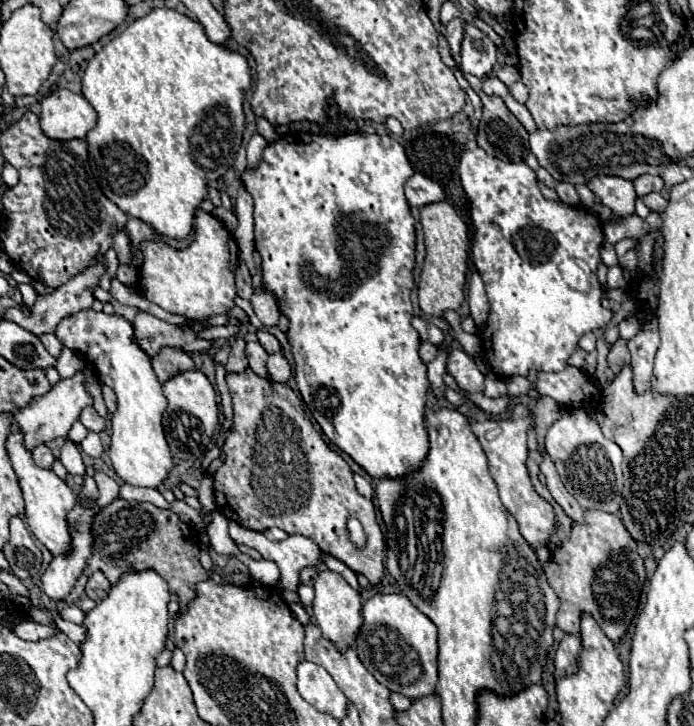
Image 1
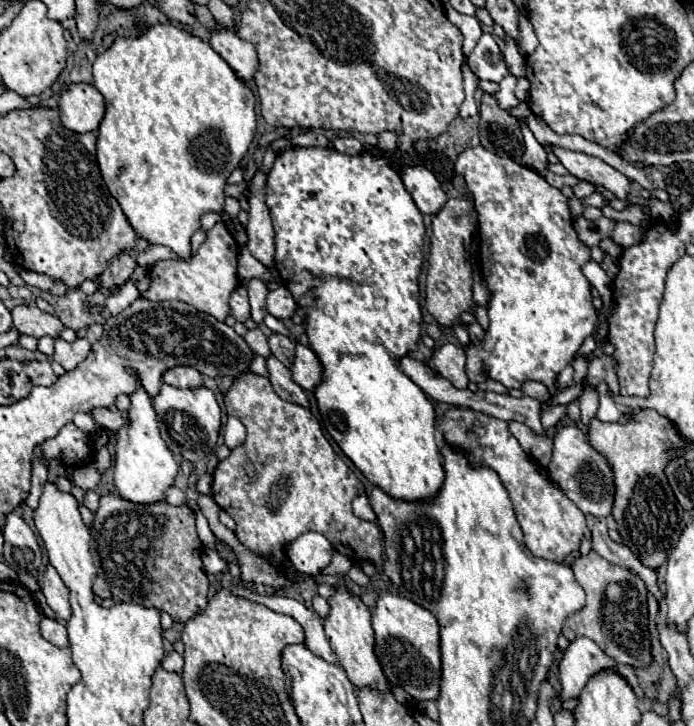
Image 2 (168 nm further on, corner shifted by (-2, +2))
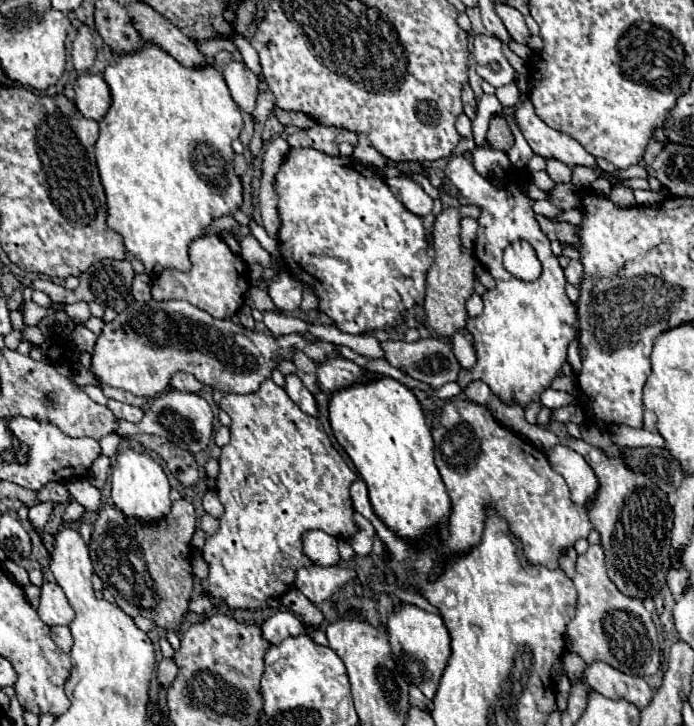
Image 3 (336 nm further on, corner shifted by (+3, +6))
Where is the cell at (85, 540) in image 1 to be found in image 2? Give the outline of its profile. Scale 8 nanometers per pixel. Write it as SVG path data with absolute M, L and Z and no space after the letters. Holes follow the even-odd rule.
M47 566L45 576L43 576L43 588L41 588L49 608L55 612L57 620L61 624L67 624L71 618L71 606L69 606L69 590L63 584L63 580L59 578L57 570Z

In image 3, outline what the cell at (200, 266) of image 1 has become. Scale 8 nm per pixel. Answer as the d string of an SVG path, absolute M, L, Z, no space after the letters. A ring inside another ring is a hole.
M204 234L196 240L192 240L190 244L190 262L192 268L188 272L178 272L176 268L166 268L162 270L156 280L152 282L152 298L162 302L162 300L186 300L190 304L194 304L196 308L202 308L204 312L208 312L214 318L226 318L236 314L236 310L240 308L246 290L250 288L246 274L248 274L248 266L246 262L232 254L232 250L228 248L228 244L216 236L216 234Z

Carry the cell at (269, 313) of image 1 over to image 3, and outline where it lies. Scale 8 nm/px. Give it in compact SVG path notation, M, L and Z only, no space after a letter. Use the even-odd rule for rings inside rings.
M282 272L276 280L268 284L268 296L272 298L274 306L282 312L292 312L302 302L302 284Z

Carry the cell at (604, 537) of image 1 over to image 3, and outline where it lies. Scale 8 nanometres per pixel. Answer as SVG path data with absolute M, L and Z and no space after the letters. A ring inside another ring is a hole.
M590 546L578 556L574 586L578 590L578 608L566 630L568 650L578 654L586 664L602 660L626 674L656 674L660 668L660 644L652 614L646 612L638 598L624 596L614 588L614 582L606 574L602 546Z

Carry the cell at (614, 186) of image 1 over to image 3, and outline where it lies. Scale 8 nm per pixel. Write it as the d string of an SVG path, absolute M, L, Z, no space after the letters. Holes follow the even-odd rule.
M526 100L522 108L518 108L516 118L534 154L544 156L544 158L556 158L570 168L572 166L596 166L596 158L588 154L574 138L546 126L536 116L530 100Z

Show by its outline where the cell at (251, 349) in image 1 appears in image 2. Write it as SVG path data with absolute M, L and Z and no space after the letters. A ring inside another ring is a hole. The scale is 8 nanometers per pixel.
M275 356L267 358L267 368L269 368L269 380L271 380L275 392L277 392L283 400L293 402L293 404L299 404L299 406L303 406L303 408L309 408L307 394L303 392L303 388L301 388L299 384L293 382L289 368L285 368Z

